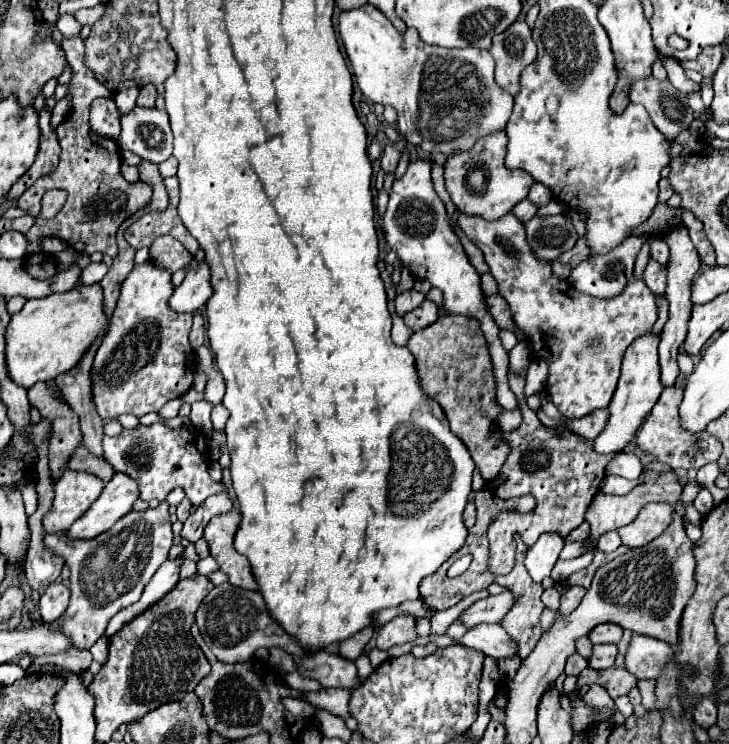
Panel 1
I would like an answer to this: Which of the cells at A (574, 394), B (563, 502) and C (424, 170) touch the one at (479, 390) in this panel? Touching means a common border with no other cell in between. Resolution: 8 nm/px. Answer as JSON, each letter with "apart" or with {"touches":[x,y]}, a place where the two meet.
{"A":"apart","B":{"touches":[507,452]},"C":{"touches":[488,350]}}

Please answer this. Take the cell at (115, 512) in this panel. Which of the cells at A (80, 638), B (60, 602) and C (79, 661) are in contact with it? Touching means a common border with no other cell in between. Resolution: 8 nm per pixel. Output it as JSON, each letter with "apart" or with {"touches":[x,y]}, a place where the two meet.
{"A":{"touches":[97,534]},"B":"apart","C":"apart"}

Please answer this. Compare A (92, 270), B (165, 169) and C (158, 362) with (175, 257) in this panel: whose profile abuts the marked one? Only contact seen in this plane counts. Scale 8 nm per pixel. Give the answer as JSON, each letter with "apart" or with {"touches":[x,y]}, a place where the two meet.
{"A":"apart","B":"apart","C":{"touches":[161,263]}}

